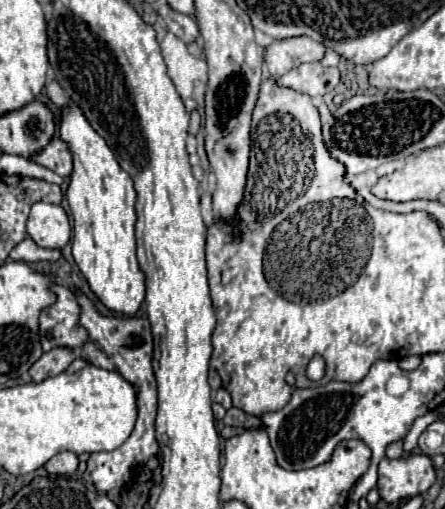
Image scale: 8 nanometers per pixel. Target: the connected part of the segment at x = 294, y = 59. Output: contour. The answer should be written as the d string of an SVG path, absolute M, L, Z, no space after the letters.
M294 36L276 40L266 48L266 64L274 78L280 78L294 66L302 62L322 60L326 54L326 46L322 42L312 40L310 36Z

